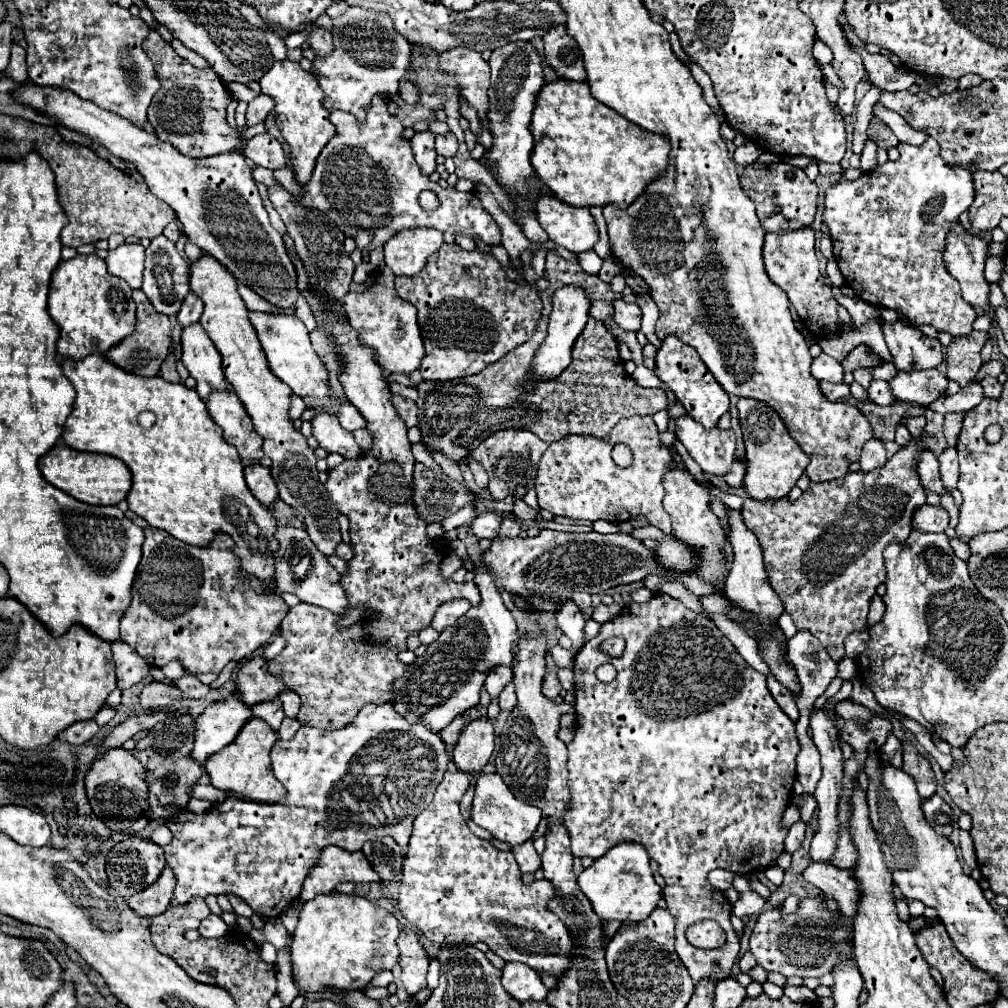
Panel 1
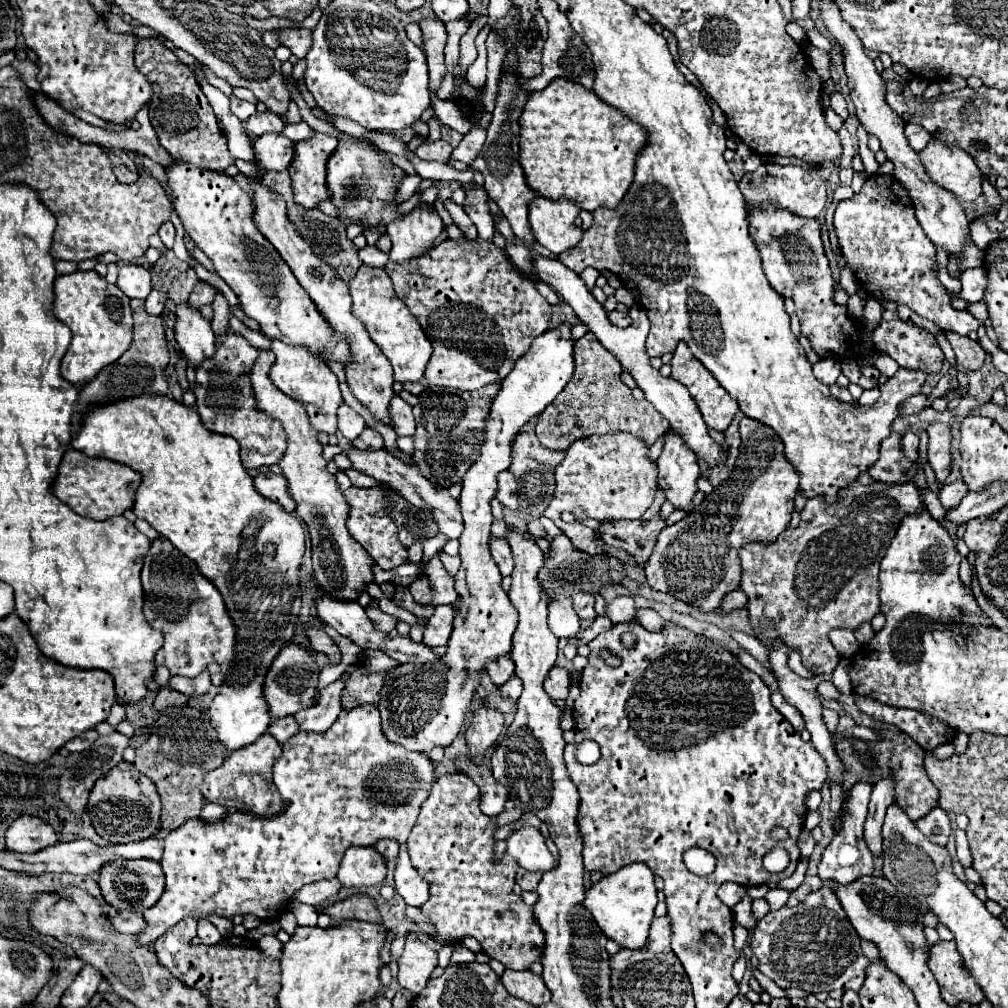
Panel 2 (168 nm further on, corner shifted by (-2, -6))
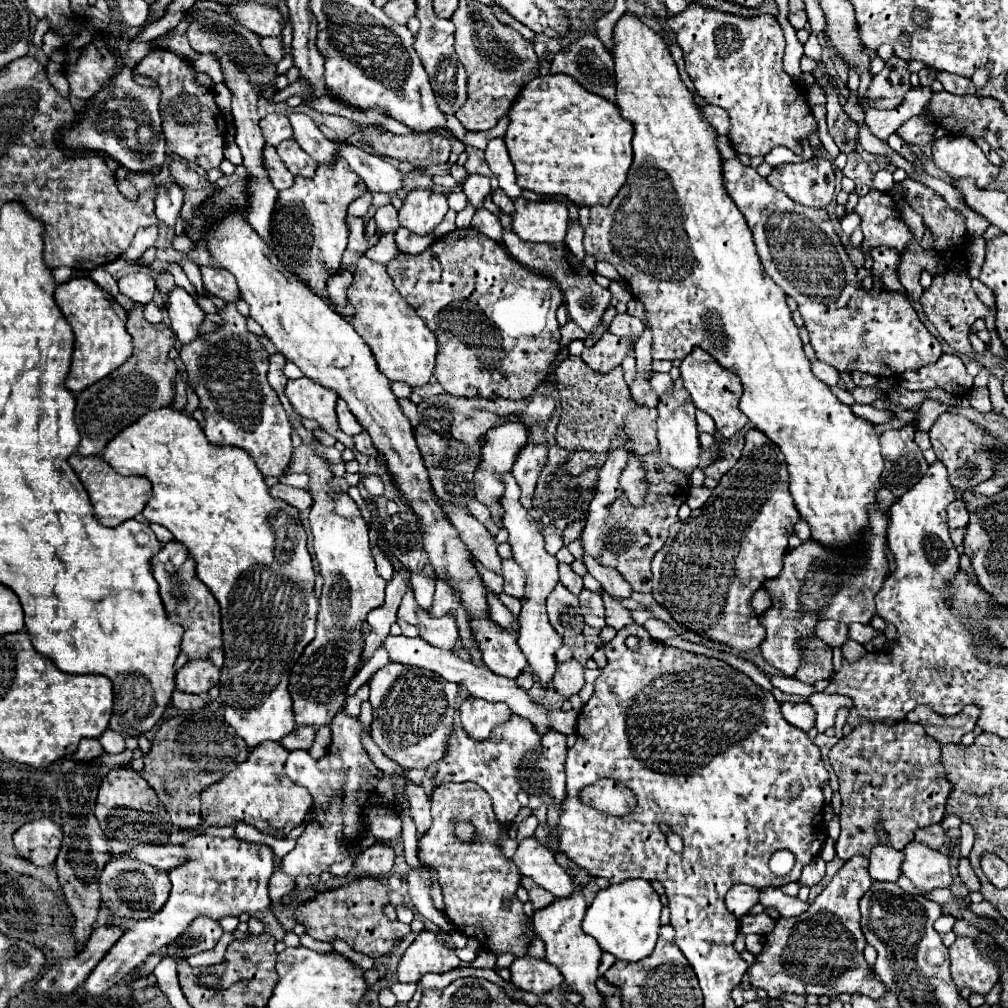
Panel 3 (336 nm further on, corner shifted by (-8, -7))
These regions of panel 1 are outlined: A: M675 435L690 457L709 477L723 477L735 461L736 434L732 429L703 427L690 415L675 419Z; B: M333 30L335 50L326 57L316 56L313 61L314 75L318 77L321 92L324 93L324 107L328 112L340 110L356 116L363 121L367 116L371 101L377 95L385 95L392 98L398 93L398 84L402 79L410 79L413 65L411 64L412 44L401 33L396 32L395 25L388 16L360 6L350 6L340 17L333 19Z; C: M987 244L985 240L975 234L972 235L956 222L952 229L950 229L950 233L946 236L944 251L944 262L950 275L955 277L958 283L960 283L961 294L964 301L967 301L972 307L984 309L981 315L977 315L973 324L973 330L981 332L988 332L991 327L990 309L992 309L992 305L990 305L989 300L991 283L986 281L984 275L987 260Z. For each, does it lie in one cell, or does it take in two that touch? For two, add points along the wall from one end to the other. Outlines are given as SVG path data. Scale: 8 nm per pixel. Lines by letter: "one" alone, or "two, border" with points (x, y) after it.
A: one
B: one
C: one

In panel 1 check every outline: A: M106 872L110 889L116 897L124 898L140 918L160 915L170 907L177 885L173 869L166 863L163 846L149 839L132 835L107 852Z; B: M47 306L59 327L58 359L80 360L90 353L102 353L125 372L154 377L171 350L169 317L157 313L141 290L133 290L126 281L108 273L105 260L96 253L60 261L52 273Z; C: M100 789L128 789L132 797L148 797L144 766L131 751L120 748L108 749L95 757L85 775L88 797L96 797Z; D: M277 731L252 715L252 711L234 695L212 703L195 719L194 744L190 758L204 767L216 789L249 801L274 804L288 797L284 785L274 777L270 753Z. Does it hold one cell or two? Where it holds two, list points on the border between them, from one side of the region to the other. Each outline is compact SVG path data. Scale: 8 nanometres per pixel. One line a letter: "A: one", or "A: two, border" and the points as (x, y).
A: two, border (167, 864), (150, 884), (126, 899)
B: two, border (132, 289), (131, 299), (136, 308), (134, 327), (130, 333), (104, 353)
C: one
D: two, border (252, 715), (238, 731), (234, 739), (218, 752), (214, 752), (204, 762), (204, 766)

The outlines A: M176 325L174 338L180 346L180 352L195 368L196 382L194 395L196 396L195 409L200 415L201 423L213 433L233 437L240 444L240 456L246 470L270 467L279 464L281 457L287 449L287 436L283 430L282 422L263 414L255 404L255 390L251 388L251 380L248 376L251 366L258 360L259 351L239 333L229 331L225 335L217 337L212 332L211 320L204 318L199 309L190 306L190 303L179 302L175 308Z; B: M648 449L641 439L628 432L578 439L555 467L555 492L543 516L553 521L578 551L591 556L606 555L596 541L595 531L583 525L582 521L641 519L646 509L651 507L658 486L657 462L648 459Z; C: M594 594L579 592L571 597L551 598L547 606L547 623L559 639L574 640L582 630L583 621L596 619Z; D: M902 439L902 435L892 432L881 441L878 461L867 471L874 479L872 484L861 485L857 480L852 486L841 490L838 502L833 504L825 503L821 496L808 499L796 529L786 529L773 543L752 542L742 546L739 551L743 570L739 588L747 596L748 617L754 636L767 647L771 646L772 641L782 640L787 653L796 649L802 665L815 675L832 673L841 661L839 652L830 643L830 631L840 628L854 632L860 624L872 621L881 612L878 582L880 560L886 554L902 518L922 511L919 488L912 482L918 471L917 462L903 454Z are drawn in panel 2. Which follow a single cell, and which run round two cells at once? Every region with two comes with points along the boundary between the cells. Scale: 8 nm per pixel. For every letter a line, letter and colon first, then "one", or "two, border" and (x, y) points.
A: two, border (218, 337), (214, 342), (215, 349), (213, 353), (195, 368)
B: one
C: two, border (571, 597), (570, 601), (573, 610), (582, 622)
D: two, border (874, 482), (876, 480), (889, 484), (911, 482)

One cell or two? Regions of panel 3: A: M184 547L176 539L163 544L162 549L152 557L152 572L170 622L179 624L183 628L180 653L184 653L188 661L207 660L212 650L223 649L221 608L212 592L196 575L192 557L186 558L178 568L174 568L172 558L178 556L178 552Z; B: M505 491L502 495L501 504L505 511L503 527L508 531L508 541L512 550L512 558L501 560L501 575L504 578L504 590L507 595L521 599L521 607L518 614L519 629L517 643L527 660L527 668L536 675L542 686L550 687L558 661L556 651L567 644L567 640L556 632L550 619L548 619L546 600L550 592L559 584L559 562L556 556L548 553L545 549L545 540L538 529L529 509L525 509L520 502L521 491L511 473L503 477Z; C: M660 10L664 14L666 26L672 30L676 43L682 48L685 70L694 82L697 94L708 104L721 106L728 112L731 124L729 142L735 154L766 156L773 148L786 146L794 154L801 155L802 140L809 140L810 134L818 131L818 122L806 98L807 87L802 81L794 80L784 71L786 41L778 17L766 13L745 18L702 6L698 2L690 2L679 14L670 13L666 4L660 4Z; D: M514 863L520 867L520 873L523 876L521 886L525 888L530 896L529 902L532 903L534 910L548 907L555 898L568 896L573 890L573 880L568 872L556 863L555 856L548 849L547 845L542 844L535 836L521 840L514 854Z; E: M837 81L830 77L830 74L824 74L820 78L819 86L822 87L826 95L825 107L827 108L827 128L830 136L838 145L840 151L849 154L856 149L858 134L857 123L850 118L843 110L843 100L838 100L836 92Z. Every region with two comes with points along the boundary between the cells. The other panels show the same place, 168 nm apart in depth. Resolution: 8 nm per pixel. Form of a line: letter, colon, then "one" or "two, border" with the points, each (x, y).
A: one
B: two, border (512, 557), (524, 573), (524, 590), (521, 598)
C: one
D: two, border (523, 877), (527, 875), (534, 882), (545, 887), (555, 897)
E: one

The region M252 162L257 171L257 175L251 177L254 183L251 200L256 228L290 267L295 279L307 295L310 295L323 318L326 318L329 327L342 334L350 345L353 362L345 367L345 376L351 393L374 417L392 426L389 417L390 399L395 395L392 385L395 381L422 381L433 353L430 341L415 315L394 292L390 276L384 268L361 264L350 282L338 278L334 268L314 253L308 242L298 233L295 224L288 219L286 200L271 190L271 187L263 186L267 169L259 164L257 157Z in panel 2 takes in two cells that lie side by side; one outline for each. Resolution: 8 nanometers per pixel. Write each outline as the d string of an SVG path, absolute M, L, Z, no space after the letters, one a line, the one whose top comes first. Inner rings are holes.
M257 157L252 159L252 162L256 165L257 171L257 175L251 177L254 183L252 185L254 194L251 195L251 200L253 200L253 221L256 228L265 236L265 239L268 239L282 260L290 267L295 279L307 295L310 295L310 299L314 301L323 318L326 318L329 327L333 327L334 331L342 334L343 339L346 339L350 345L353 362L345 367L345 376L351 393L363 406L369 409L374 417L388 426L392 426L389 417L389 403L391 397L395 395L392 390L395 381L390 361L370 339L368 331L363 327L361 321L353 315L353 300L349 293L348 282L339 279L334 268L328 266L326 261L316 255L308 242L300 236L295 224L288 219L286 200L279 193L271 190L271 187L263 186L263 178L267 169L259 164Z
M361 264L355 277L348 282L348 286L353 300L353 315L361 321L370 339L390 361L394 381L398 383L422 381L433 347L415 315L394 292L390 276L386 274L384 268Z

